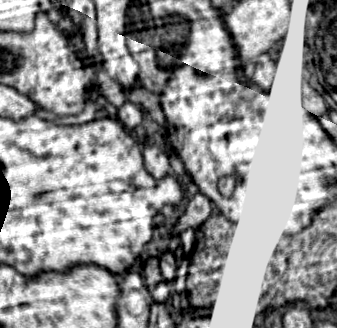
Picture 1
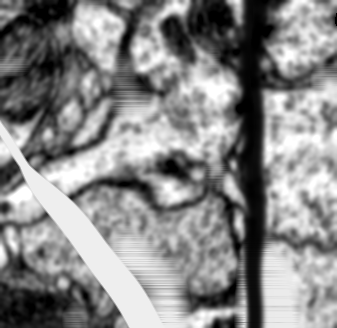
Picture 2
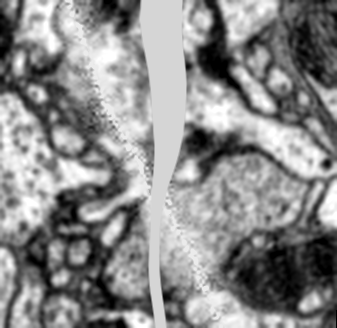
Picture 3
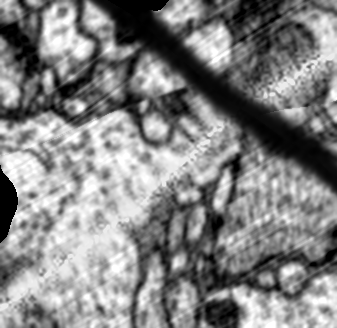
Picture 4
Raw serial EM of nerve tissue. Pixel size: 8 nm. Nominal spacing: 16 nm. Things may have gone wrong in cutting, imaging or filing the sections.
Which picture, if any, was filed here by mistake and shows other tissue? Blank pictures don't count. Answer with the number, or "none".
none

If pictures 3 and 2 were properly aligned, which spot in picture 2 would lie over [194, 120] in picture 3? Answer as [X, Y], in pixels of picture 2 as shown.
[168, 146]

